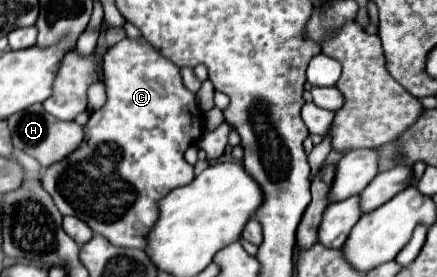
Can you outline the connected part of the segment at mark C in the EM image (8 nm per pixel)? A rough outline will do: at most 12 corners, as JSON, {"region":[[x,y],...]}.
{"region":[[143,37],[101,61],[107,105],[45,169],[61,215],[147,249],[193,181],[203,113]]}

